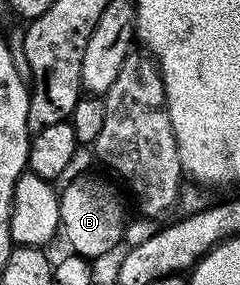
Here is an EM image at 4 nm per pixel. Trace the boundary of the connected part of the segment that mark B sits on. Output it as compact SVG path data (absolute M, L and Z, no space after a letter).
M81 178L73 182L59 194L61 200L61 225L63 238L69 241L68 249L82 258L96 260L108 250L117 246L121 233L125 230L125 210L117 199L117 194L109 186L96 182L93 178Z

